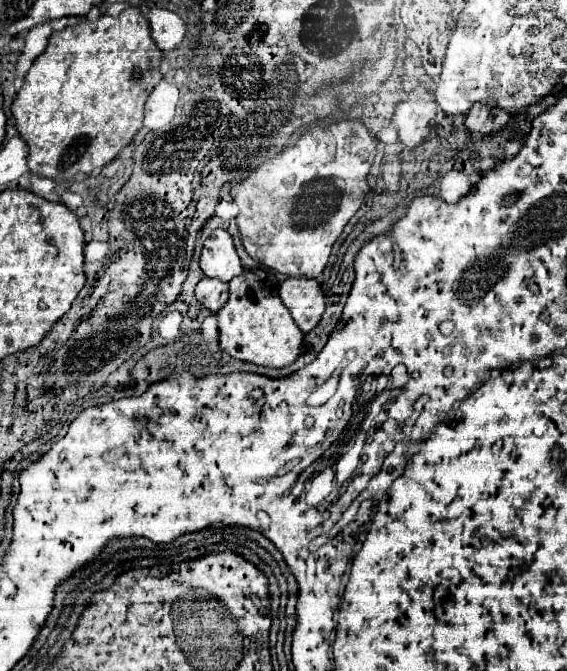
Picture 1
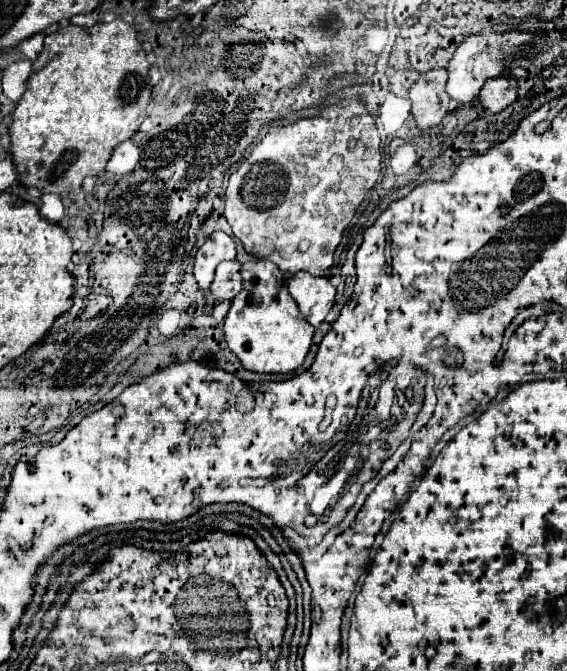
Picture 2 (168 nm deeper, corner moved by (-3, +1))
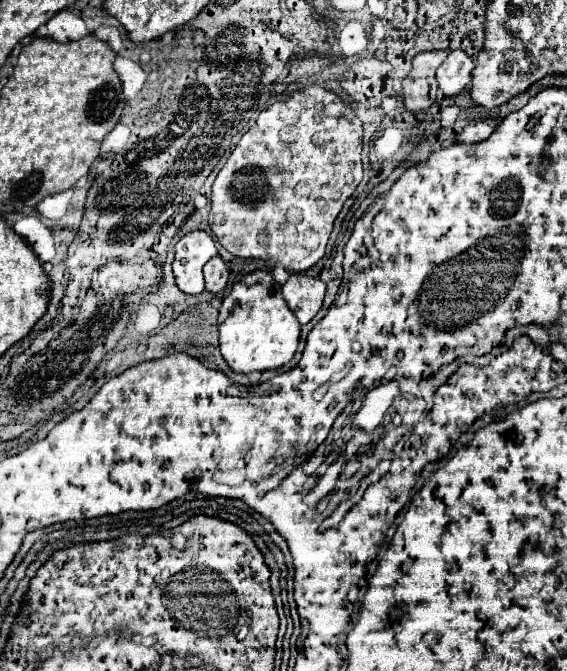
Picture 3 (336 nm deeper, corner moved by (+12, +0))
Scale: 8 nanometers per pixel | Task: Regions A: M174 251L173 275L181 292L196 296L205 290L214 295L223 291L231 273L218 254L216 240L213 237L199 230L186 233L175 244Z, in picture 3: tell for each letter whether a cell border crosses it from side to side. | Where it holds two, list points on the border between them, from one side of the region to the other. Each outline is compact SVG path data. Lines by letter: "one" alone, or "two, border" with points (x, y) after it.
A: two, border (217, 254), (213, 255), (203, 265), (202, 276), (205, 289)

